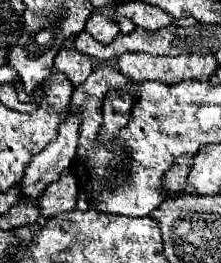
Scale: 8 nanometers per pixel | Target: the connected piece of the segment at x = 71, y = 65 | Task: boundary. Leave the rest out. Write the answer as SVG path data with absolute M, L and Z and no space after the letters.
M60 49L52 67L52 75L58 75L58 73L64 73L68 81L76 87L82 81L86 81L86 77L90 75L90 57L74 49Z

